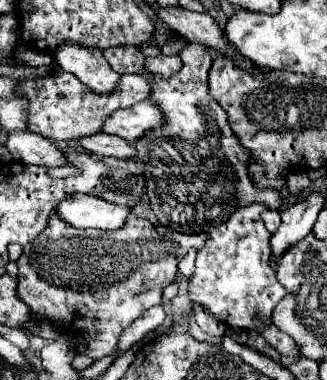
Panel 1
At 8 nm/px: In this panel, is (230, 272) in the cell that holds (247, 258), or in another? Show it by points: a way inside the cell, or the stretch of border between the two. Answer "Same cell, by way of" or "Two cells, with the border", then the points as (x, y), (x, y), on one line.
Same cell, by way of (240, 269)

